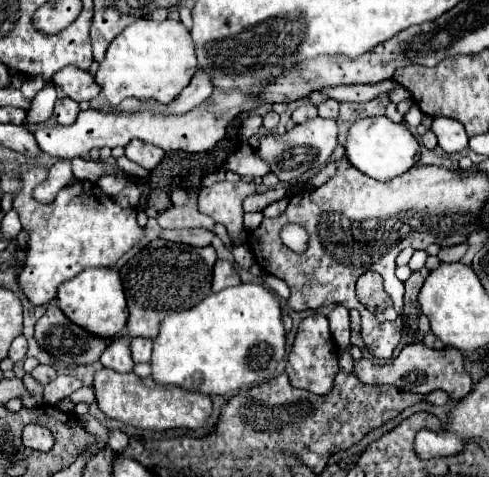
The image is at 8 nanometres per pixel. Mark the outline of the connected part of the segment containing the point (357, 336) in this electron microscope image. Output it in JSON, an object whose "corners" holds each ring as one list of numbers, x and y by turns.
{"corners":[[351,311,351,345,365,349,363,341,361,341,361,333,359,333,359,313]]}

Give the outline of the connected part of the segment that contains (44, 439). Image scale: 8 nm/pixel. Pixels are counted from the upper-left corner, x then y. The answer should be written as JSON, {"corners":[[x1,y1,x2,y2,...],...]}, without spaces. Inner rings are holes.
{"corners":[[27,425,23,429,23,445,29,449,51,449,53,433,43,425]]}

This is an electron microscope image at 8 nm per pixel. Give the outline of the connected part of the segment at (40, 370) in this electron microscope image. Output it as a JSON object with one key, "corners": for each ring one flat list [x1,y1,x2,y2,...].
{"corners":[[39,365,39,367,35,367,35,369,31,371,31,375,33,375,33,379,39,381,41,385,47,385,49,381,53,381,53,379,57,377,55,369,49,367,49,365]]}

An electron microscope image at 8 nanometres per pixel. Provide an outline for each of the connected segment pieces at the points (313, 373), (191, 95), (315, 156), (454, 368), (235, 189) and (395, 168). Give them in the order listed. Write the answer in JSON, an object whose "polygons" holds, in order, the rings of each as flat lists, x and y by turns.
{"polygons":[[[309,315,301,321,285,371,293,387,307,389,315,395,325,395,333,389,333,379,339,371,339,347,333,341,333,335,329,331,329,321,325,315]],[[199,69,195,73,195,77,191,79,191,83,183,89,183,93,171,103,171,105,157,105,153,101,137,101,137,99,127,99,123,101,119,111,135,111,141,107,147,107,151,111,157,113,165,113,165,115,181,115,187,113,189,109,193,109,195,105,203,103,213,91,213,81,211,81,211,73]],[[315,117,311,121,295,125,291,131,285,133,267,133,259,139,259,147,255,153,269,163,271,173,277,175,281,181,293,181,307,173,309,169,319,169,327,163,331,153,337,147,337,123,333,119]],[[423,343,405,345,401,349,401,353,393,359,393,363,377,365,369,359,355,361,355,373,361,377,363,383,369,383,369,385,387,383,387,385,395,385,397,389,407,389,411,393,421,393,421,395,435,391,435,389,441,389,451,399,463,399,473,387,471,375,463,367,463,353,459,349,445,347,441,351,435,351,435,349,425,347]],[[219,181,211,185,209,189,201,189,199,193,199,211,203,215,209,215,213,221,227,227,231,237,239,243,243,243,245,229,243,229,243,209,241,203,245,197,255,193,257,185,253,181]],[[365,117,351,125,345,151,347,159,365,175,377,181,391,181,405,171,409,171,417,163,419,141,411,135,411,131,403,123,393,123,389,117]]]}

